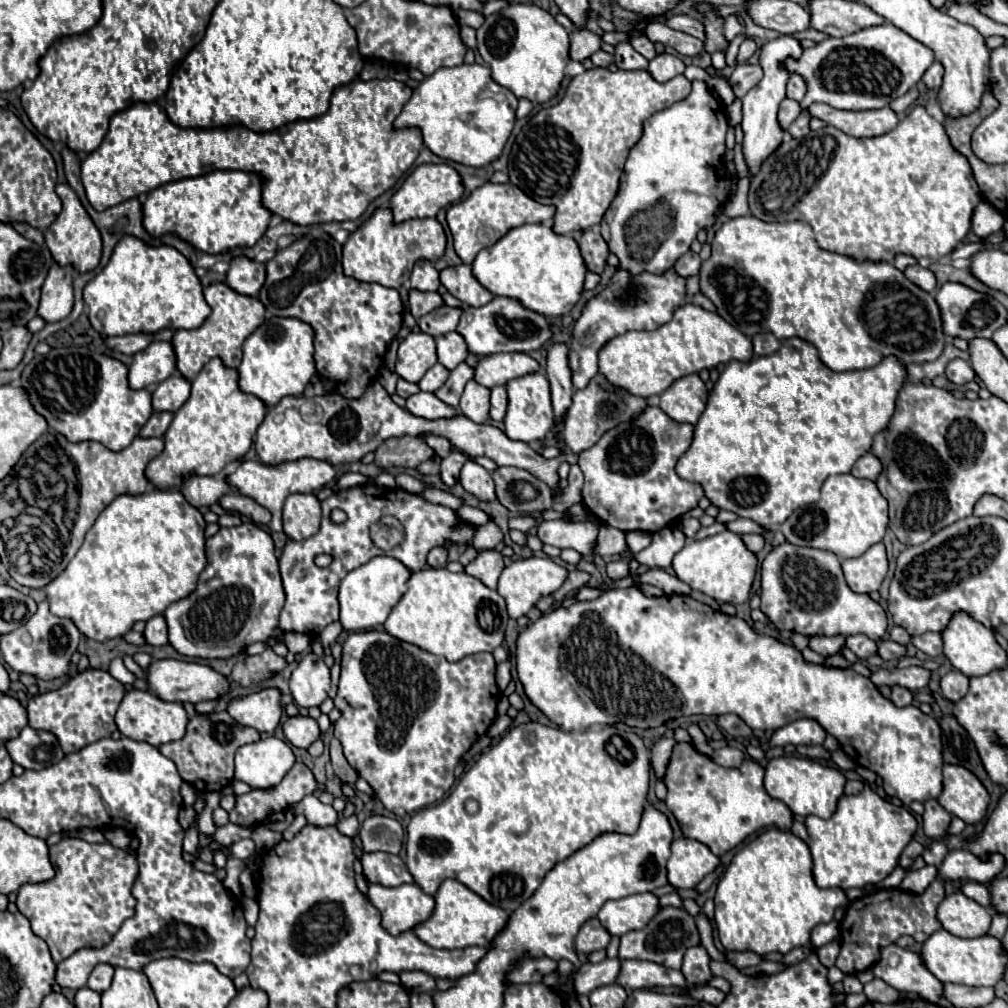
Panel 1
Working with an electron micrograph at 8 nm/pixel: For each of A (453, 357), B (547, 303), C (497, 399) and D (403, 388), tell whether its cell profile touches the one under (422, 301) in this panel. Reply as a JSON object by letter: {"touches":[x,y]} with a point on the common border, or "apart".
{"A":"apart","B":"apart","C":"apart","D":"apart"}

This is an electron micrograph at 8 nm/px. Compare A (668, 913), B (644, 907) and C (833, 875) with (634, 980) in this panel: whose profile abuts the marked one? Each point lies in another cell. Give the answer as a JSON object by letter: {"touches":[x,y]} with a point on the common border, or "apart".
{"A":{"touches":[652,962]},"B":"apart","C":"apart"}

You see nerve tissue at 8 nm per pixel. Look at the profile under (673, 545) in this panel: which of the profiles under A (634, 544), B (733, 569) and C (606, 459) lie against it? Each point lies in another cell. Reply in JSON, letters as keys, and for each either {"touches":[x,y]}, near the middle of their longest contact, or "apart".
{"A":{"touches":[647,546]},"B":{"touches":[676,553]},"C":{"touches":[664,528]}}

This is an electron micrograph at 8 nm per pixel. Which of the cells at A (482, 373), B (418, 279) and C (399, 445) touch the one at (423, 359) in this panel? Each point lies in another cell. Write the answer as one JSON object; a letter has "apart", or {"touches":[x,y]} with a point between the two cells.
{"A":"apart","B":"apart","C":"apart"}

